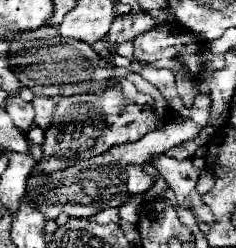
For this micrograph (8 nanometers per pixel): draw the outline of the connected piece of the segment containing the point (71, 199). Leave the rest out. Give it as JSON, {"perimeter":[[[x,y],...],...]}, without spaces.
{"perimeter":[[[183,121],[181,125],[175,125],[175,123],[167,123],[165,129],[155,129],[155,131],[149,131],[141,141],[135,141],[135,143],[127,143],[127,145],[115,145],[113,149],[101,153],[99,157],[91,157],[87,161],[79,161],[75,163],[73,167],[67,167],[67,169],[61,169],[61,171],[51,171],[51,173],[31,173],[29,181],[27,181],[27,201],[37,205],[43,213],[45,213],[45,219],[57,219],[59,213],[67,213],[69,217],[91,217],[103,209],[109,209],[109,207],[117,207],[125,201],[125,197],[129,195],[127,191],[127,165],[135,165],[135,163],[145,163],[153,153],[165,153],[167,149],[175,147],[175,145],[181,145],[189,139],[193,139],[197,133],[201,131],[199,125],[195,125],[193,121]]]}

